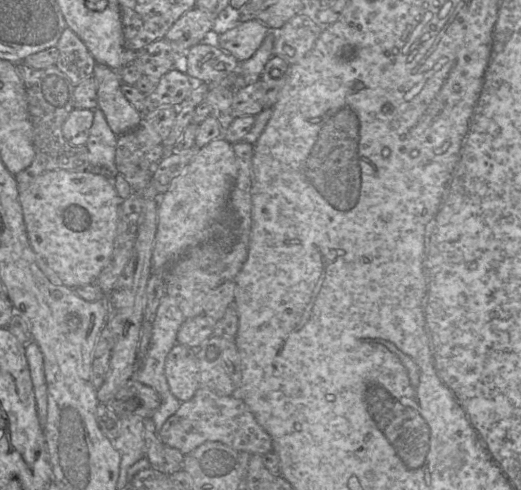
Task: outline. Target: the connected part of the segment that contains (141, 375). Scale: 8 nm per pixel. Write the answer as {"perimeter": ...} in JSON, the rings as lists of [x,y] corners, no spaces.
{"perimeter":[[[165,293],[160,300],[152,321],[151,340],[147,353],[142,360],[137,361],[137,367],[131,377],[135,381],[153,388],[161,398],[161,404],[152,416],[157,432],[160,431],[165,421],[174,415],[181,405],[181,402],[170,391],[165,375],[165,360],[168,353],[177,343],[177,333],[184,320],[185,317],[179,309],[176,300]]]}

